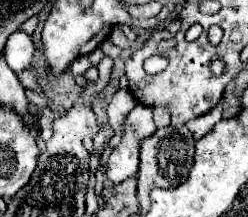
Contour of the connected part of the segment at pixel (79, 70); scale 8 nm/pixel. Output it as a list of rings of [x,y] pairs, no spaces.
[[[87,55],[75,59],[70,66],[70,70],[74,76],[83,75],[90,67],[91,62]]]

